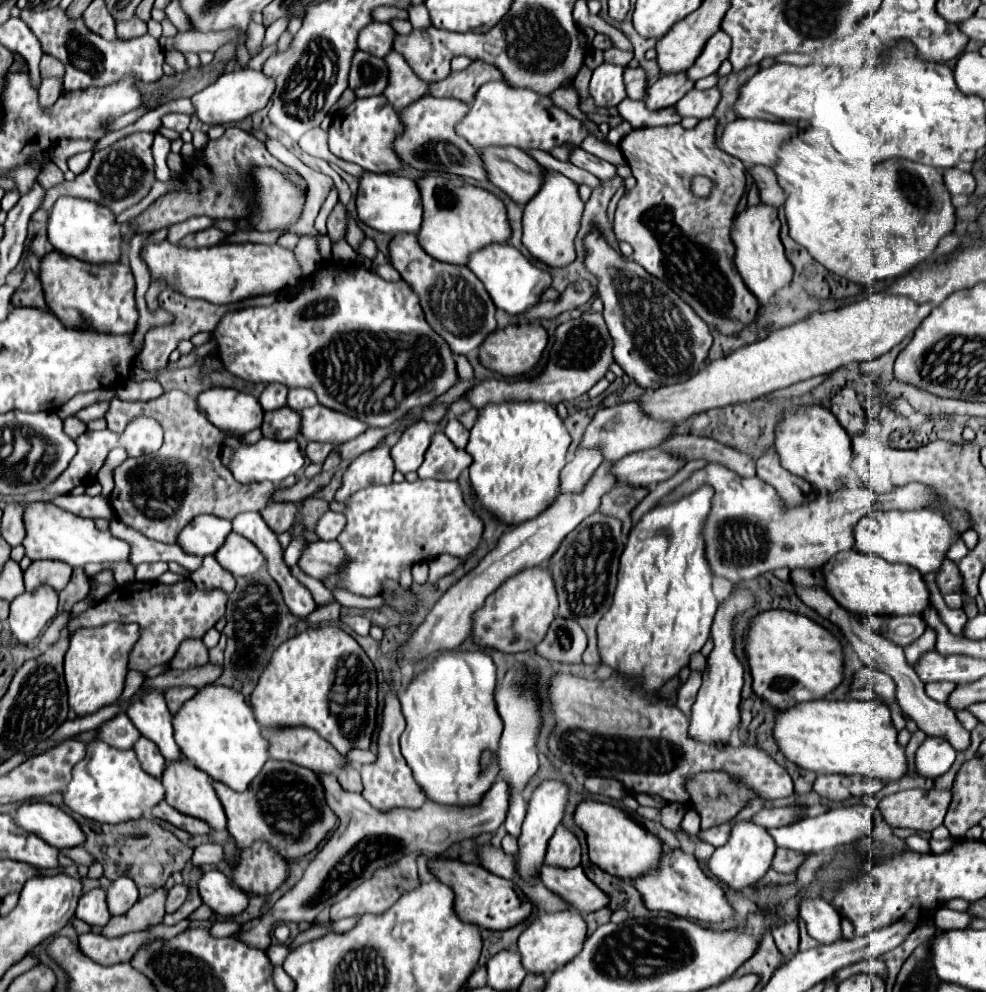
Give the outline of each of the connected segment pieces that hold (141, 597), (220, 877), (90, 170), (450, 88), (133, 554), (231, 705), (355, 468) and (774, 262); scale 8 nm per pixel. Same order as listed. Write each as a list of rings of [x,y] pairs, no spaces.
[[[128,582],[118,586],[112,594],[100,600],[96,606],[78,614],[68,622],[68,632],[78,628],[96,628],[108,622],[136,622],[140,626],[140,638],[128,656],[128,668],[146,672],[152,666],[160,666],[172,660],[176,648],[186,638],[202,638],[226,612],[228,596],[222,592],[200,592],[194,584],[162,584],[162,582]]]
[[[220,870],[206,872],[198,882],[198,890],[204,904],[220,916],[238,916],[248,908],[248,896],[238,892]]]
[[[136,132],[114,142],[104,150],[94,152],[90,166],[82,174],[78,174],[74,182],[62,182],[46,192],[42,208],[50,212],[58,196],[74,196],[92,200],[96,204],[110,208],[114,214],[120,214],[126,208],[138,204],[150,192],[154,182],[156,178],[154,178],[154,160],[150,154],[150,132]]]
[[[476,60],[466,70],[450,72],[448,78],[430,84],[430,94],[456,98],[456,100],[470,104],[474,100],[474,94],[478,92],[478,88],[492,80],[504,80],[502,72],[492,64]]]
[[[112,520],[112,526],[110,526],[110,532],[132,544],[132,550],[130,550],[130,562],[134,566],[142,563],[155,563],[155,562],[176,562],[186,568],[188,572],[194,572],[200,568],[202,564],[202,556],[190,556],[190,554],[184,554],[182,548],[178,548],[177,544],[164,544],[164,542],[154,542],[154,540],[148,540],[144,534],[140,534],[138,530],[134,528],[128,528],[124,526],[120,520]]]
[[[206,684],[174,716],[174,740],[180,752],[204,770],[212,780],[224,782],[236,792],[244,792],[260,772],[268,756],[268,742],[260,736],[260,726],[244,696],[232,688]]]
[[[374,448],[360,454],[352,466],[344,472],[342,486],[338,488],[334,500],[346,502],[354,492],[368,488],[372,484],[390,484],[394,474],[394,464],[390,458],[390,448]]]
[[[768,204],[758,206],[746,206],[740,214],[734,216],[730,238],[736,246],[736,268],[744,280],[744,284],[750,288],[750,292],[762,302],[768,304],[778,288],[784,288],[792,280],[792,264],[784,256],[784,246],[780,242],[780,220],[778,210]]]

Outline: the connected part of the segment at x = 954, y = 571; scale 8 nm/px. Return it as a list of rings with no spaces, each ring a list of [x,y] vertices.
[[[944,558],[942,566],[938,568],[936,572],[936,584],[940,588],[942,594],[952,594],[952,592],[960,592],[960,586],[962,586],[962,576],[958,572],[958,566]]]

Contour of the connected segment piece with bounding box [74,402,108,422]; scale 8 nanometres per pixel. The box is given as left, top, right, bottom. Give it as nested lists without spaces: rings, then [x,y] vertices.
[[[100,402],[100,404],[92,404],[92,406],[76,412],[74,416],[76,416],[78,420],[82,420],[82,422],[90,422],[90,420],[96,420],[96,418],[104,416],[106,408],[108,408],[108,402]]]

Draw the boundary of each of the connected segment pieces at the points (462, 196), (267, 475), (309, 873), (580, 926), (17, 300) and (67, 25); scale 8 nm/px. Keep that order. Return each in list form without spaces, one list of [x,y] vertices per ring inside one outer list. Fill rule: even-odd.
[[[442,176],[418,178],[416,184],[424,206],[418,242],[432,258],[452,264],[466,264],[470,252],[476,252],[492,242],[506,242],[510,238],[506,208],[494,194],[462,180],[448,180]]]
[[[234,437],[224,440],[224,445],[232,448],[232,460],[228,464],[228,470],[240,484],[250,484],[250,482],[260,482],[268,480],[272,484],[280,484],[284,478],[298,474],[300,468],[304,466],[304,458],[300,454],[300,446],[294,438],[290,440],[270,440],[270,438],[260,438],[256,444],[240,444]]]
[[[318,774],[320,784],[324,786],[324,798],[332,812],[338,816],[338,828],[332,834],[332,840],[328,838],[320,852],[310,860],[302,880],[286,892],[266,914],[262,914],[256,920],[250,920],[240,926],[240,930],[234,934],[236,940],[268,950],[270,946],[270,930],[278,922],[312,922],[318,912],[326,906],[332,906],[334,902],[348,896],[352,888],[362,884],[368,876],[372,876],[374,870],[394,864],[394,860],[400,860],[402,856],[420,850],[420,852],[434,852],[442,854],[448,846],[454,842],[476,838],[484,832],[496,832],[508,814],[510,806],[510,786],[504,780],[496,780],[494,786],[486,792],[482,802],[478,806],[440,806],[434,802],[426,802],[418,810],[390,810],[380,812],[372,808],[362,794],[344,790],[334,774]]]
[[[576,910],[544,912],[536,916],[528,924],[528,928],[520,934],[518,952],[528,972],[550,976],[556,968],[562,968],[564,964],[568,964],[582,950],[584,940],[586,940],[586,920]]]
[[[28,268],[26,276],[20,284],[20,288],[16,288],[16,292],[12,294],[12,306],[32,306],[32,308],[48,308],[44,302],[44,294],[42,294],[42,284],[38,280],[38,276]]]
[[[50,8],[44,12],[32,12],[22,10],[22,20],[28,24],[28,28],[38,38],[42,52],[48,56],[58,58],[66,66],[64,74],[64,90],[84,90],[92,86],[108,86],[112,82],[122,80],[124,76],[134,76],[140,82],[156,82],[162,78],[162,64],[164,64],[164,52],[156,38],[150,34],[144,34],[136,40],[114,40],[108,42],[88,28],[84,28],[82,18],[80,20],[66,20],[62,8]]]

